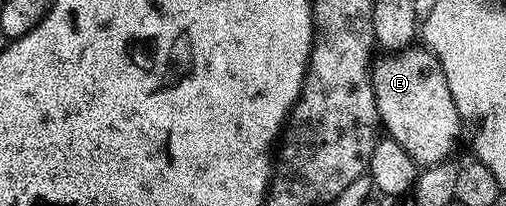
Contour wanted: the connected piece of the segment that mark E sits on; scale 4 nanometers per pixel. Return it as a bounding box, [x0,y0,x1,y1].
[371,46,459,166]

